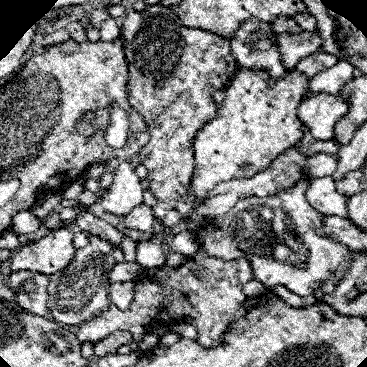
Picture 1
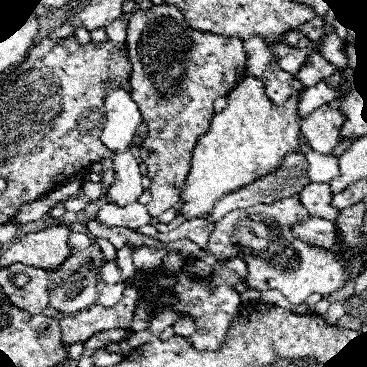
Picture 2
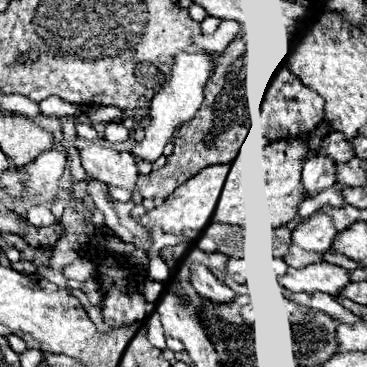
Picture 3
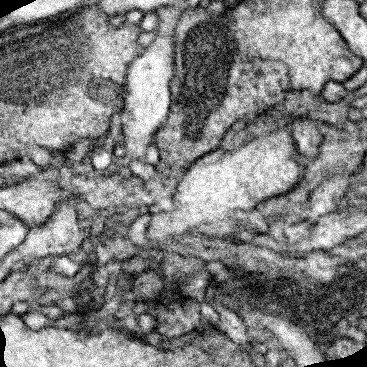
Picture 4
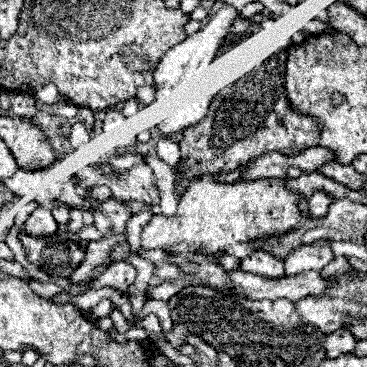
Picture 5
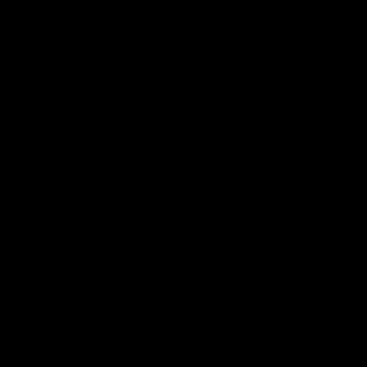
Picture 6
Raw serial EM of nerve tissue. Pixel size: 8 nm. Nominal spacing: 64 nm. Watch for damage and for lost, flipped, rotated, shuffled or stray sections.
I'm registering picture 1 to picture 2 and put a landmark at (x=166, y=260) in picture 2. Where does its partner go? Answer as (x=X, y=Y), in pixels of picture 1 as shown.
(x=171, y=261)

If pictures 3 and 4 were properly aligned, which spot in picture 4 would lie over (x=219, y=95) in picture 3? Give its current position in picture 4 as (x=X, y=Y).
(x=184, y=84)

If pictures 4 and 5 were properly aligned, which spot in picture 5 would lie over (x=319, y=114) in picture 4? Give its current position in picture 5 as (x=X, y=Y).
(x=343, y=179)

